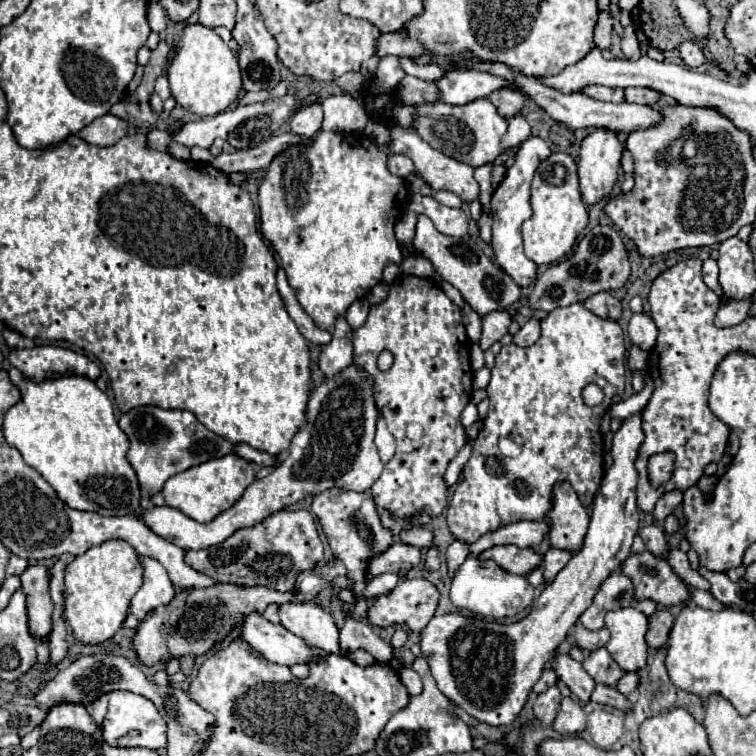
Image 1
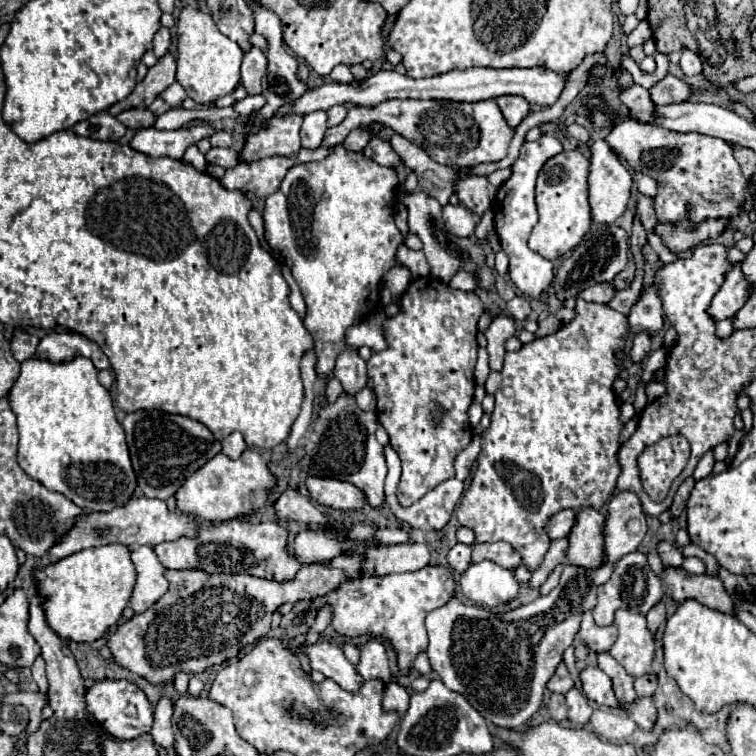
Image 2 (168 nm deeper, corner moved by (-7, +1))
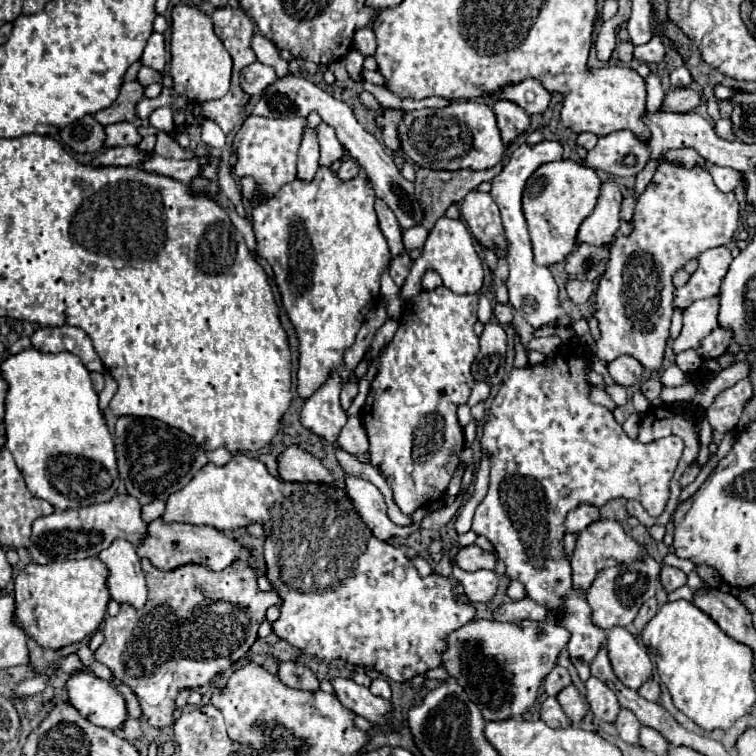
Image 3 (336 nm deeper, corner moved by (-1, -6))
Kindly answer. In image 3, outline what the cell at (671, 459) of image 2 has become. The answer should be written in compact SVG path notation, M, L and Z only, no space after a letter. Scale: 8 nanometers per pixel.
M565 342L545 364L527 364L511 370L489 406L483 436L479 440L481 452L491 460L491 476L489 492L477 506L473 518L473 532L485 536L493 544L507 566L507 576L525 586L527 598L533 598L547 608L565 604L561 624L571 632L567 650L571 658L581 658L583 662L591 662L607 644L607 638L605 630L593 626L589 604L573 592L571 566L563 556L563 518L581 504L601 508L613 498L633 498L641 502L651 516L659 516L669 500L669 480L683 454L683 440L677 436L659 438L649 444L631 440L605 406L591 402L589 368L589 350L581 342Z

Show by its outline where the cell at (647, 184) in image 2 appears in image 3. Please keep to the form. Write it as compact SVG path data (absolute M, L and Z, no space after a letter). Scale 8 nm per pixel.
M661 162L655 170L653 180L647 184L645 192L641 194L635 216L633 216L633 232L629 238L617 236L611 248L609 268L605 276L599 280L599 288L595 292L595 316L599 320L601 340L597 340L595 356L603 366L609 366L617 356L631 354L637 358L645 368L659 370L663 362L663 352L669 340L669 326L673 316L673 282L671 276L679 270L687 260L697 258L701 252L727 244L739 222L739 204L735 194L723 194L711 180L709 172L701 168L687 170L685 166Z

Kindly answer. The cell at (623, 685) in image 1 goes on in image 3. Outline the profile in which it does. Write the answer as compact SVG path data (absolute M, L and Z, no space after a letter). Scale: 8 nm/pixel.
M647 680L637 692L639 692L641 698L645 698L645 700L649 700L649 702L657 702L657 700L659 700L659 694L661 694L659 684L657 684L655 680Z

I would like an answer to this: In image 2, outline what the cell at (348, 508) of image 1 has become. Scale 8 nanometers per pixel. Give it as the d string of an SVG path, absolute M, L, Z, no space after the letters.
M307 475L305 479L309 495L319 501L321 505L333 507L337 511L359 511L365 503L363 491L355 485L331 477L313 477Z

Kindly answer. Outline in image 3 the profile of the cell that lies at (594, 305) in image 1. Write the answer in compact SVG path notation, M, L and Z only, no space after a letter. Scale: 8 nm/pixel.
M569 280L567 282L567 294L573 304L585 304L595 294L595 286L587 280Z

